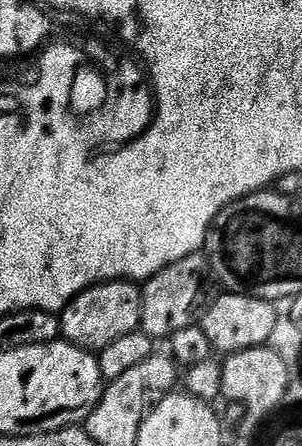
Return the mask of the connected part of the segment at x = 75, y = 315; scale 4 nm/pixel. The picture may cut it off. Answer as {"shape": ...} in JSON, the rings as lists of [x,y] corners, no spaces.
{"shape":[[[126,279],[95,283],[74,296],[58,316],[63,342],[72,343],[83,351],[99,353],[106,349],[106,345],[118,341],[118,337],[140,330],[142,290],[135,282]]]}

